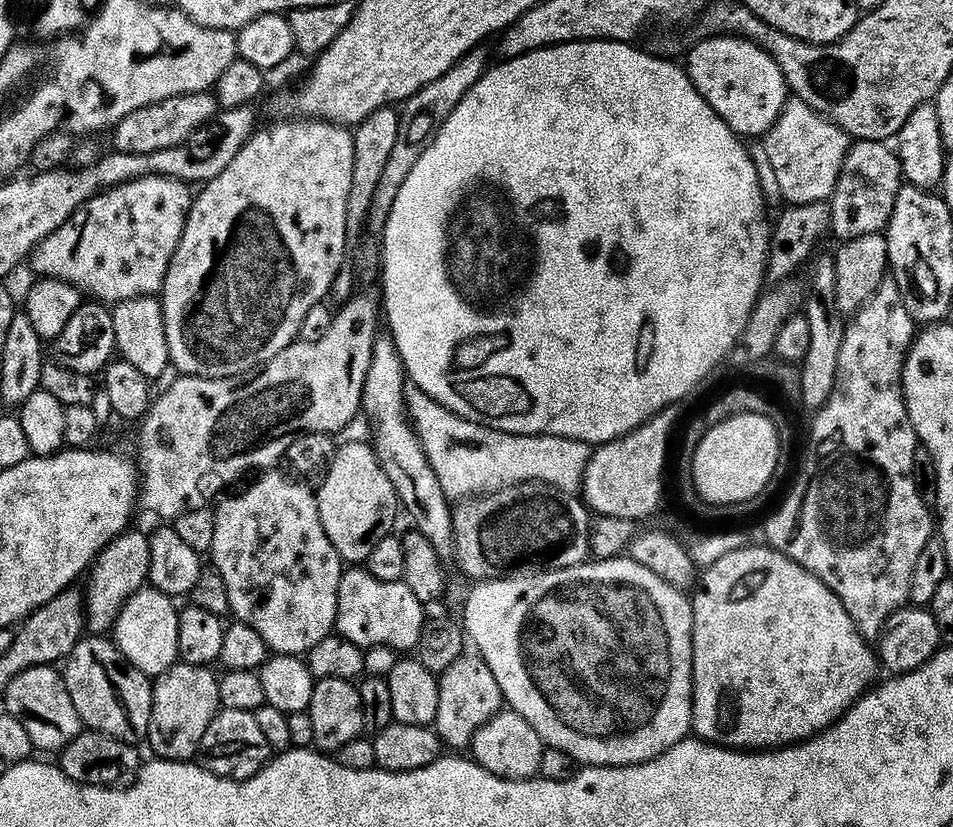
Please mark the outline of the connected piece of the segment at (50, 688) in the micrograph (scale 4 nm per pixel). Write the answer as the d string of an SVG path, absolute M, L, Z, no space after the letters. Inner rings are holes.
M55 667L31 668L18 674L2 694L2 700L3 711L26 726L33 749L59 754L81 734L82 725L78 710L74 710L74 698L70 698L63 675Z

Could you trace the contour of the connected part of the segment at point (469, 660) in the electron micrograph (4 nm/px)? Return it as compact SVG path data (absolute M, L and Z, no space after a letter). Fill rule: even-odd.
M463 654L443 675L439 677L438 718L434 731L440 738L441 745L448 748L471 749L474 734L496 717L497 712L505 707L506 701L494 678L494 670L486 666L479 654Z

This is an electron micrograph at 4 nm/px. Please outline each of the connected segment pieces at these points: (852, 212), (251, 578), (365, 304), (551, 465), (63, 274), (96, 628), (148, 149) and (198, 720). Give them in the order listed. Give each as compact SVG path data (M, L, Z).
M862 140L851 145L837 188L830 199L830 232L832 236L837 236L837 241L878 236L887 229L904 180L899 155L888 147L887 143L879 140Z
M265 471L257 479L261 480L250 485L241 496L229 495L219 501L214 512L216 521L210 551L211 567L225 583L232 607L231 615L239 623L258 630L275 655L304 658L311 648L318 646L318 642L336 632L338 590L346 571L346 562L338 550L334 550L334 542L326 538L326 530L318 514L316 492L280 471Z
M366 292L353 295L352 299L343 305L344 308L341 312L335 313L332 325L330 326L330 334L326 334L326 338L322 338L322 342L314 342L313 344L306 344L297 342L292 344L286 350L282 350L282 354L278 354L271 362L264 365L266 369L266 380L268 384L284 384L290 380L296 382L306 382L312 390L312 404L308 408L308 414L302 416L302 420L296 422L298 428L306 426L312 428L308 430L308 436L314 434L337 434L343 428L348 428L352 424L352 419L357 415L358 417L362 412L362 397L364 395L364 383L368 377L368 371L372 365L372 351L376 345L376 338L378 329L376 326L378 320L382 318L382 308L379 301Z
M415 386L405 387L404 401L408 404L408 419L412 421L416 437L422 442L422 450L430 466L434 466L434 474L438 474L438 482L442 482L442 490L449 501L464 502L473 497L491 496L505 488L514 488L521 484L547 485L565 494L576 494L581 491L587 466L594 453L589 445L557 436L511 436L475 424L446 410L437 400L430 398Z
M144 176L89 200L32 251L30 265L37 277L61 280L77 288L85 297L105 306L117 306L132 299L155 297L163 293L170 262L182 242L188 215L192 212L194 192L177 180Z
M129 530L108 545L96 558L87 573L88 592L83 593L86 628L92 634L108 634L116 627L116 620L128 604L130 597L136 595L148 584L150 566L150 542L145 533Z
M208 92L170 98L166 102L134 110L134 114L122 118L122 122L111 133L116 143L113 144L115 151L122 154L154 154L158 150L170 150L179 144L187 144L201 129L215 120L217 111L218 101L215 95Z
M183 662L176 665L164 676L155 681L152 689L152 717L148 727L147 747L153 748L155 755L162 760L192 762L197 759L202 738L206 738L206 730L210 730L210 722L214 722L220 706L220 681L211 667L199 668Z

